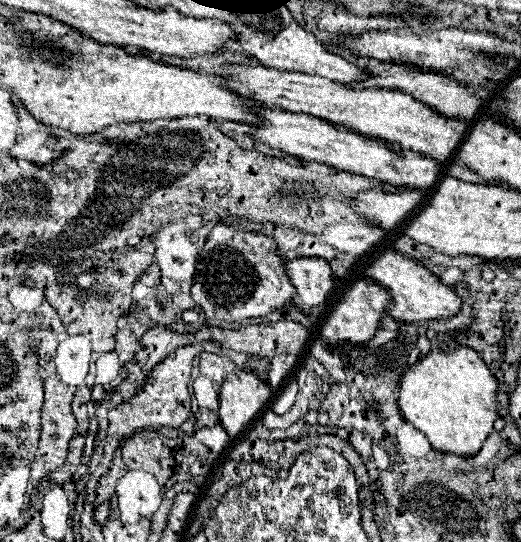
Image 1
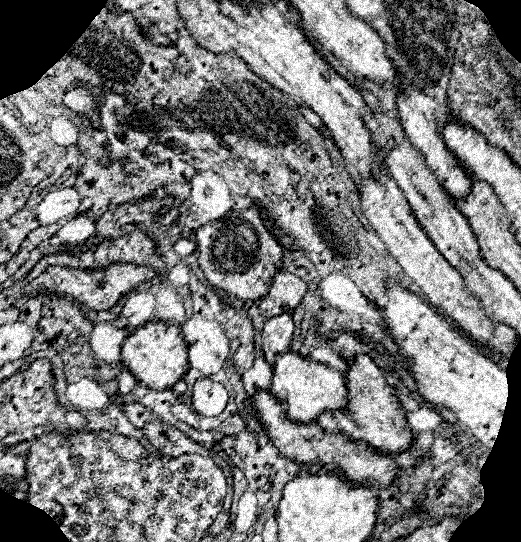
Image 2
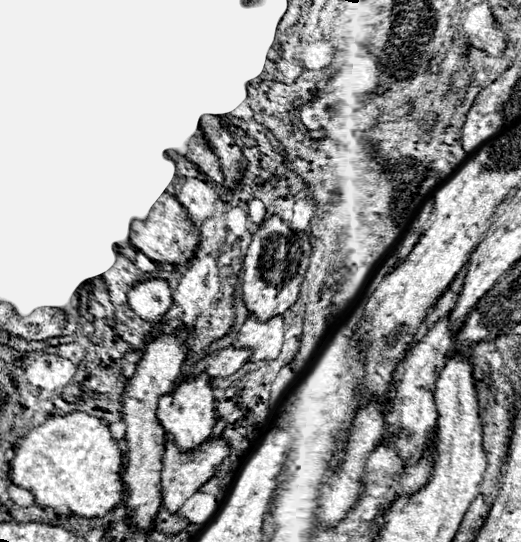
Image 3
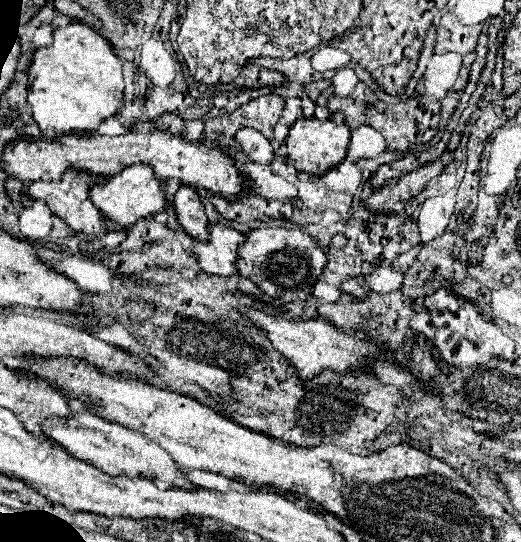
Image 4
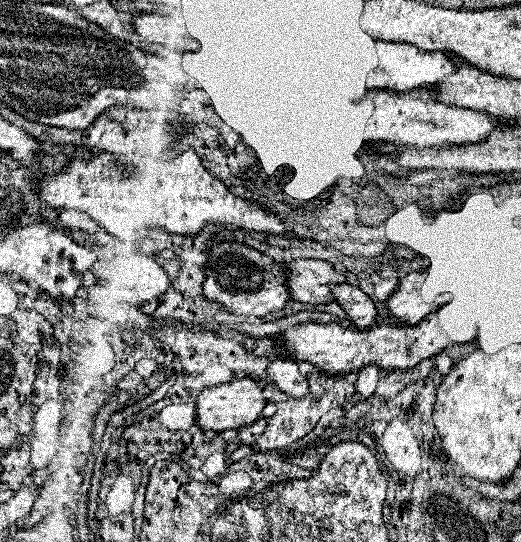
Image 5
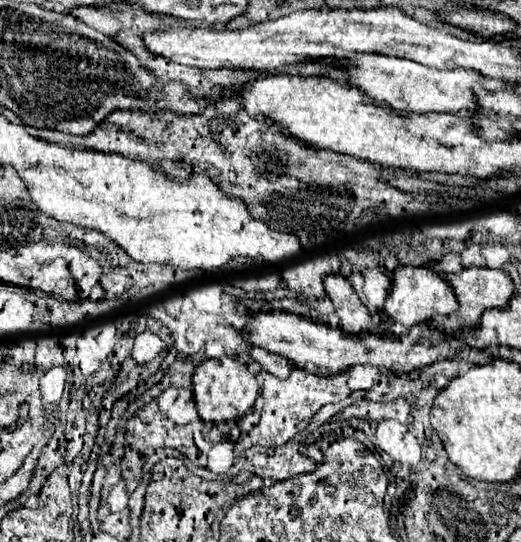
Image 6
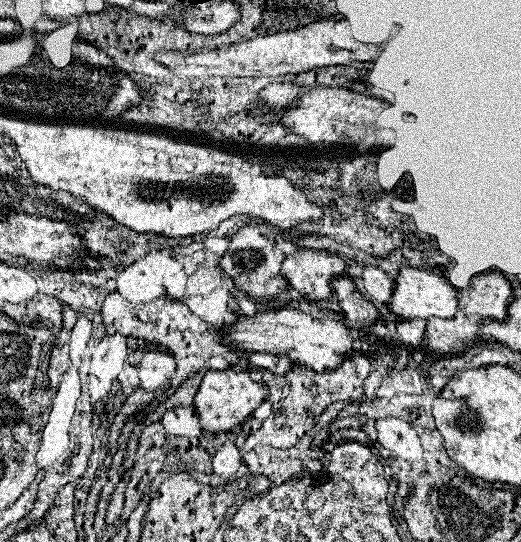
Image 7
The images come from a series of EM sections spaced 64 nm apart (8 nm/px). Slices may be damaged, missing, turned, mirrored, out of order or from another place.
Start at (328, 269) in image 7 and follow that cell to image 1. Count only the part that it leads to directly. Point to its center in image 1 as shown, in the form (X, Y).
(312, 277)

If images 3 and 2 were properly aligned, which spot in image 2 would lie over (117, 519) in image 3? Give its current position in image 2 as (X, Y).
(392, 506)

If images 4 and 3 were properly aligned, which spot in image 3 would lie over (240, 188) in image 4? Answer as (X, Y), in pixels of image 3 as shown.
(200, 320)

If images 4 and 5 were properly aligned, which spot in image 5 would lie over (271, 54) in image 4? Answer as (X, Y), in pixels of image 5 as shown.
(289, 480)

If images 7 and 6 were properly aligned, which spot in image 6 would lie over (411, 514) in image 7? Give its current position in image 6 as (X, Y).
(408, 518)

